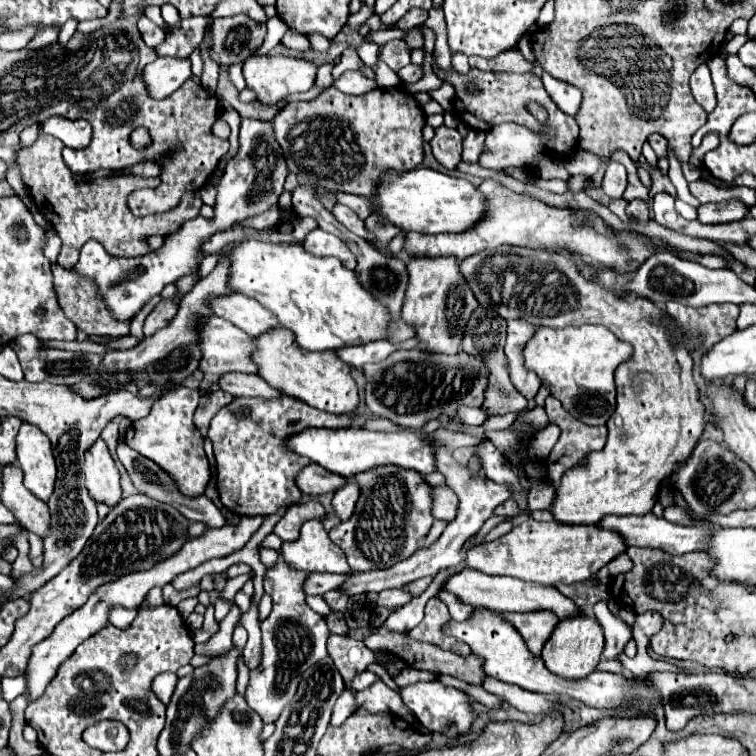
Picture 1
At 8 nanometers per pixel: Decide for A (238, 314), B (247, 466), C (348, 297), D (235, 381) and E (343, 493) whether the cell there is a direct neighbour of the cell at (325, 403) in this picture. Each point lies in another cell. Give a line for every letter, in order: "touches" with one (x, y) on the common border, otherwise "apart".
A: touches (265, 331)
B: touches (331, 411)
C: touches (300, 345)
D: touches (268, 383)
E: apart

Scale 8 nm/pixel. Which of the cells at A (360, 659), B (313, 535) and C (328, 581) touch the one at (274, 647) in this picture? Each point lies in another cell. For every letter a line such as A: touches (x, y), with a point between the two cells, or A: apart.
A: touches (325, 644)
B: touches (293, 567)
C: touches (303, 584)

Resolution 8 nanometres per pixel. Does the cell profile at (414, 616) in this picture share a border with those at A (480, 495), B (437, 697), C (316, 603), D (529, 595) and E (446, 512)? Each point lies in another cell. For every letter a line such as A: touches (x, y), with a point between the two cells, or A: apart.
A: touches (443, 568)
B: apart
C: apart
D: touches (445, 579)
E: apart

